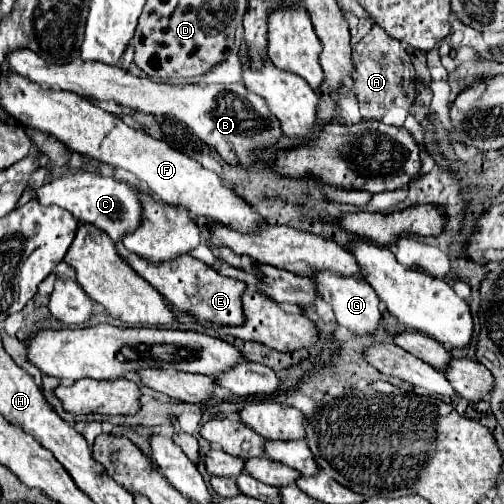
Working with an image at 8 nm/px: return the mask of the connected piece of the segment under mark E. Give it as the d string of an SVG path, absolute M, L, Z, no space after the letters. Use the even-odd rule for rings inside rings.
M117 242L117 248L119 254L137 270L137 274L141 274L155 290L159 290L179 312L185 312L199 322L213 322L219 326L241 326L245 322L241 296L247 286L243 286L243 282L235 282L235 278L223 278L217 270L189 254L183 254L173 262L149 264L137 254L125 250L121 242Z

